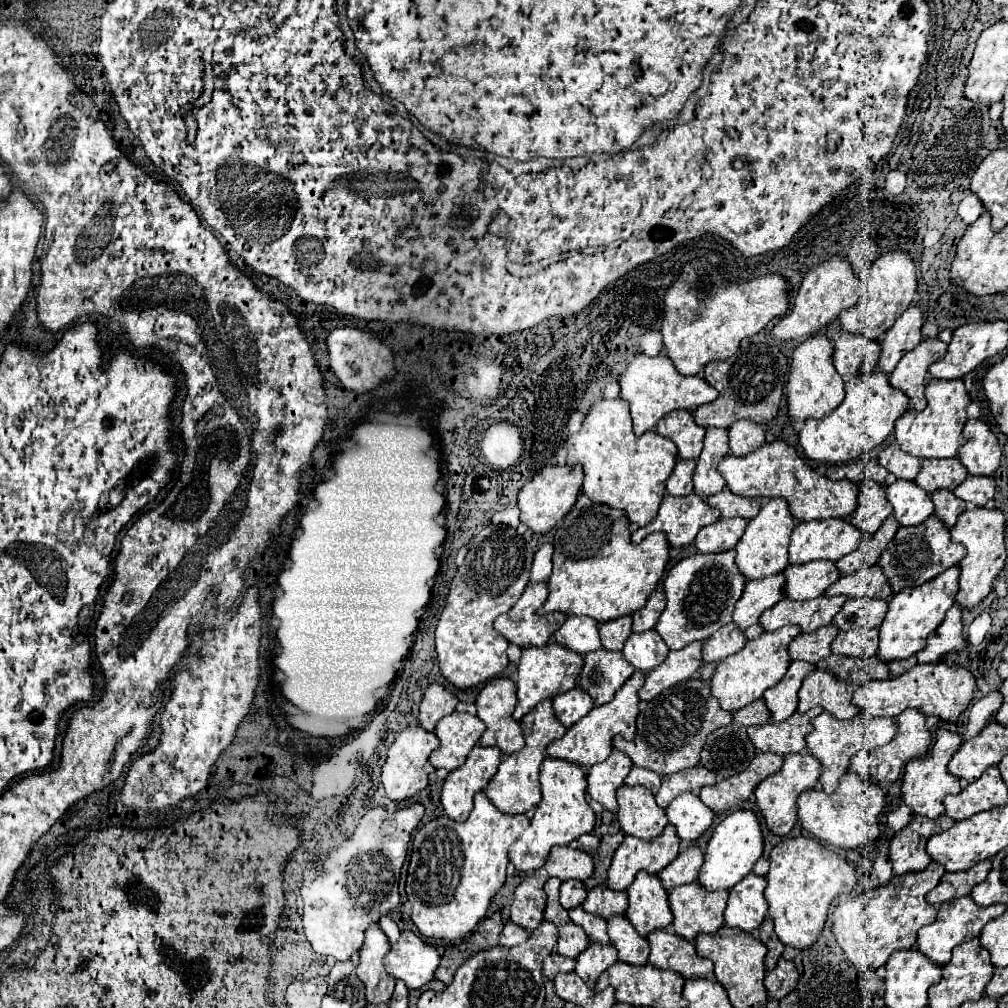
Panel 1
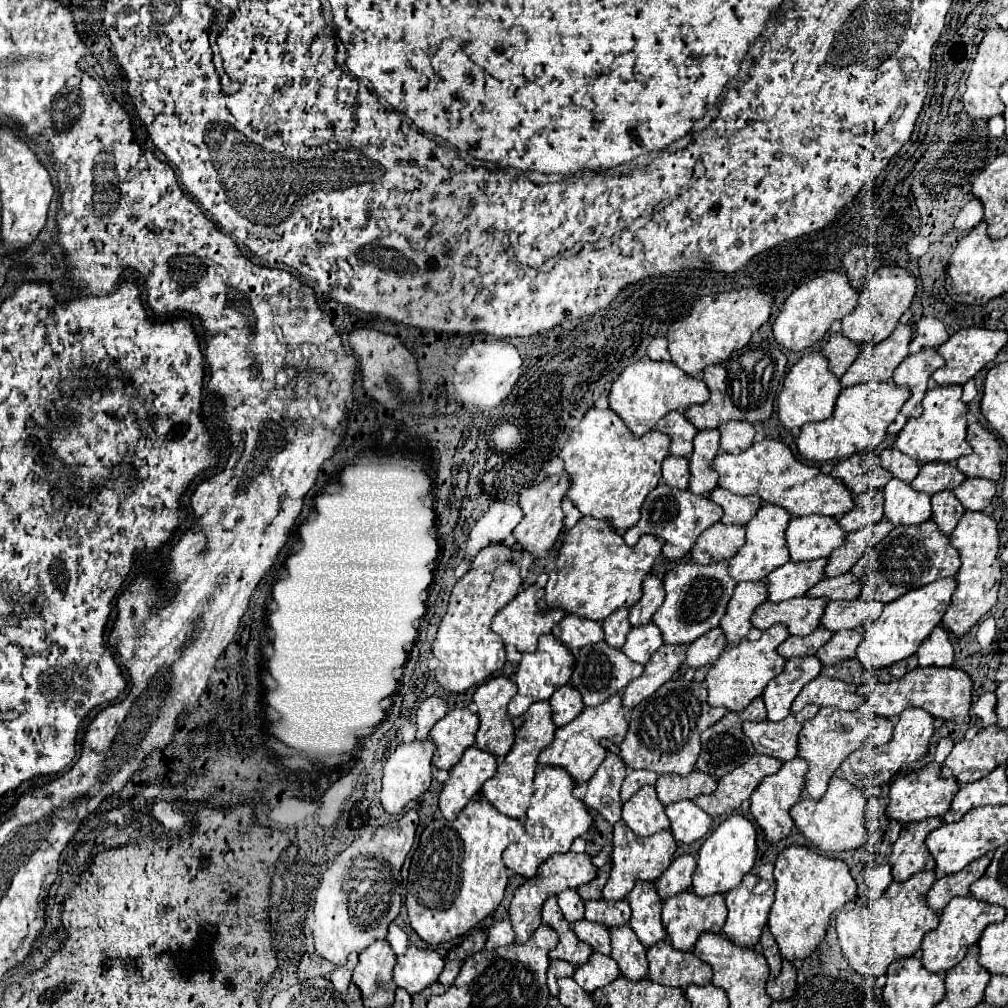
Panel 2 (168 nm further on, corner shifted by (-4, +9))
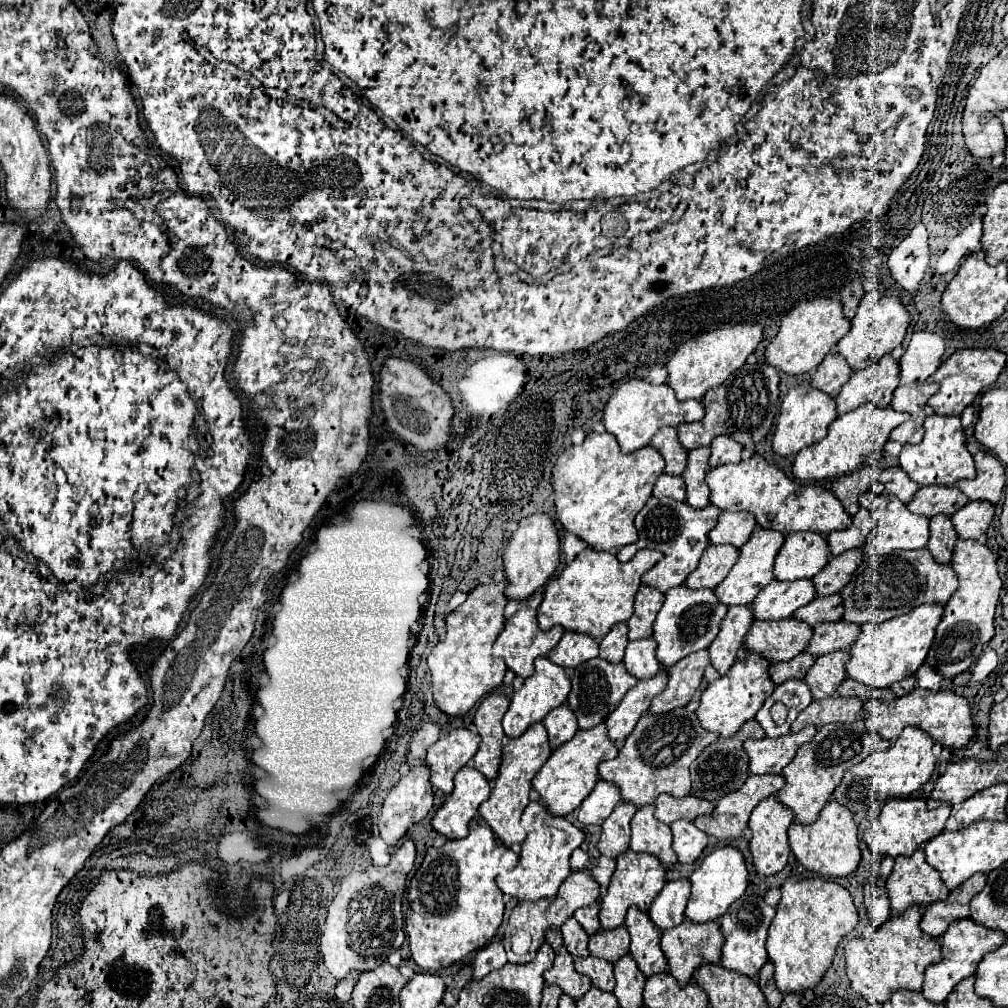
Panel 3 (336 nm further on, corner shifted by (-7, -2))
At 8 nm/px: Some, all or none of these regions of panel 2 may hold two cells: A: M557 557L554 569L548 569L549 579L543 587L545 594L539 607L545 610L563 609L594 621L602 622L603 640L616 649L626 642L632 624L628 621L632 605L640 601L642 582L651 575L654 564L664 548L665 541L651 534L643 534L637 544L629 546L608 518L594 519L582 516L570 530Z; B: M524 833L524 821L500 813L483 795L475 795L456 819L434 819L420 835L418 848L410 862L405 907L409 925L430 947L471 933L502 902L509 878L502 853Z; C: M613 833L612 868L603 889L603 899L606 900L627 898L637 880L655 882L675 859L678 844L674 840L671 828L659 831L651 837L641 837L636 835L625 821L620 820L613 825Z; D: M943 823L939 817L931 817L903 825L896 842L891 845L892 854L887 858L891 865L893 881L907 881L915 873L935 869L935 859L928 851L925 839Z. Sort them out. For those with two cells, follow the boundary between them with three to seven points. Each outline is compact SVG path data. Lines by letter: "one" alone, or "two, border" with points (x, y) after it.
A: two, border (628, 610), (625, 607), (617, 608), (602, 622)
B: one
C: one
D: one

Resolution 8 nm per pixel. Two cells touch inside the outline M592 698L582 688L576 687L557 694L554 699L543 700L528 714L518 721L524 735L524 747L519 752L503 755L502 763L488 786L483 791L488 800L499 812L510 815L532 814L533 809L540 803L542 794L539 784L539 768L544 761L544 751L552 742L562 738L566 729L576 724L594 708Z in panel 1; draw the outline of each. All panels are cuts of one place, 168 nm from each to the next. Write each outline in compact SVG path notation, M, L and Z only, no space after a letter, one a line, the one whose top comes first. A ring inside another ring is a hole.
M578 685L563 692L563 694L557 694L554 699L551 699L551 702L556 719L566 729L576 724L583 716L586 716L595 705L592 698Z
M543 700L528 714L518 721L524 735L524 747L519 752L503 755L502 763L488 786L483 791L488 800L499 812L510 815L532 814L533 809L540 803L542 794L539 784L539 768L544 761L544 751L552 742L566 734L565 726L556 719L551 700Z

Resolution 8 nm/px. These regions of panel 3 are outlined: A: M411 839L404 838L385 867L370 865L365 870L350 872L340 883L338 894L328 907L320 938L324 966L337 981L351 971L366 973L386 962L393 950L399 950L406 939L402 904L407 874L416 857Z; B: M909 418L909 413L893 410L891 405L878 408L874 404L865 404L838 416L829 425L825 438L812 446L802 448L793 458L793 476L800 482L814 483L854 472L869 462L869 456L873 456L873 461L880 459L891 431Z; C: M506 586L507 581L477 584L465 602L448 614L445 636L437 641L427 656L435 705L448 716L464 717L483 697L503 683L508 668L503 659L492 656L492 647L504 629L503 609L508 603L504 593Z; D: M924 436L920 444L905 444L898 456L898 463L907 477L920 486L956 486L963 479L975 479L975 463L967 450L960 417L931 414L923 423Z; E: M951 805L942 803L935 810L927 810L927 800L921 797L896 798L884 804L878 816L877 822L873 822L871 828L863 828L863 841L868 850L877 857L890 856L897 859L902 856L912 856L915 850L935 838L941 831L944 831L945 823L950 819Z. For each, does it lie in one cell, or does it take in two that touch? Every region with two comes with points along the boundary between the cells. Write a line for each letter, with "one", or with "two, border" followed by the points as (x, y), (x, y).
A: one
B: one
C: one
D: one
E: one

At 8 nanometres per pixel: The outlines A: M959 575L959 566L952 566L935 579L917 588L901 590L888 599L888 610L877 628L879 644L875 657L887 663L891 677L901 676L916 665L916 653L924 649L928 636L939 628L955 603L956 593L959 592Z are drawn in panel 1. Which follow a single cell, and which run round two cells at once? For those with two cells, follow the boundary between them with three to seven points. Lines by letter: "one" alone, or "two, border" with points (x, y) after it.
A: two, border (914, 655), (900, 659), (886, 662)

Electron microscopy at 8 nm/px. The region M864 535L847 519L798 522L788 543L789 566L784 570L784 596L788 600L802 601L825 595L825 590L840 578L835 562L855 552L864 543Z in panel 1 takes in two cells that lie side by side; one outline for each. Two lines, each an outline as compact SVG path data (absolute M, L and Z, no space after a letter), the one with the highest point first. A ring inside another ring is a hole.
M827 518L824 520L798 522L788 543L789 565L813 563L819 560L837 562L843 556L855 552L864 543L864 535L847 519Z
M819 560L813 563L789 565L784 570L784 596L788 600L802 601L825 595L825 590L840 578L835 563Z

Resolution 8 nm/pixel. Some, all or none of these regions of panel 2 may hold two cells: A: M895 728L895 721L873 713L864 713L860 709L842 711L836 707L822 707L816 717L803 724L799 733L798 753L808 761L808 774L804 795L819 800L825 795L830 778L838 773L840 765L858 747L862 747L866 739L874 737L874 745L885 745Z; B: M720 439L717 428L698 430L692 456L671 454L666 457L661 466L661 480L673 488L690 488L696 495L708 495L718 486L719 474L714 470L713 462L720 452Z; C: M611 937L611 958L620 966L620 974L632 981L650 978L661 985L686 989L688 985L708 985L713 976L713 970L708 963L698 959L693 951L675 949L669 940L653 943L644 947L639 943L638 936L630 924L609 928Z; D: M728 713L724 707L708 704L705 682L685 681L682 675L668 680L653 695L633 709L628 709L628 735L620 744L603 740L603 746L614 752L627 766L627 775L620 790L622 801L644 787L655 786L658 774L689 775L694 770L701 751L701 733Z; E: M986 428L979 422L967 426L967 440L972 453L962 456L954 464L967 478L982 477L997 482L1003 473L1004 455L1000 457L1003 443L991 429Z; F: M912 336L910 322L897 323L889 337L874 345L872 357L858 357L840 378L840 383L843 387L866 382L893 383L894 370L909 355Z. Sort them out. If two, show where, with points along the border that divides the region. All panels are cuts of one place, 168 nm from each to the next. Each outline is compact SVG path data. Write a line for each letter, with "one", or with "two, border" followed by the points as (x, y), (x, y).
A: one
B: two, border (688, 457), (689, 472), (689, 487)
C: two, border (647, 948), (647, 963), (647, 977)
D: two, border (627, 768), (648, 768), (659, 773)
E: one
F: one

